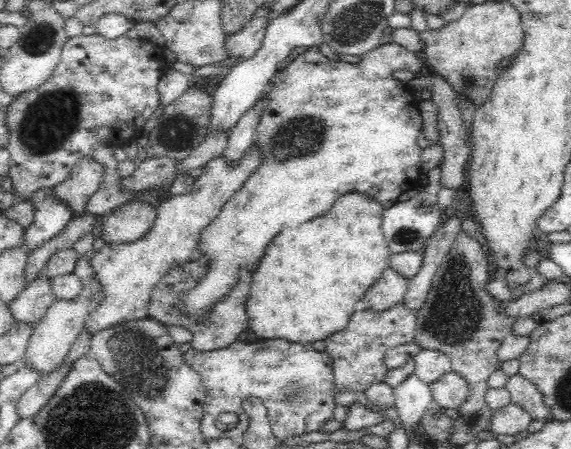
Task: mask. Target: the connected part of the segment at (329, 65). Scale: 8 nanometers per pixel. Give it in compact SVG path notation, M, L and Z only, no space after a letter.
M313 46L312 48L308 49L302 49L297 52L295 55L295 59L293 61L289 61L290 64L284 68L282 72L276 72L274 75L274 78L272 78L272 82L268 84L267 90L268 90L268 104L265 106L264 112L261 114L261 121L259 122L259 125L257 126L257 131L255 134L255 139L257 139L257 144L259 144L259 148L261 148L261 152L263 152L263 155L265 155L265 159L263 159L263 163L261 163L260 169L257 169L255 171L254 175L251 175L249 179L243 183L243 185L236 191L236 193L233 195L233 198L231 198L228 203L223 207L223 210L221 211L221 214L217 217L217 219L213 220L213 223L210 223L202 232L201 232L201 237L200 237L200 253L204 253L204 255L208 255L208 258L210 259L211 265L209 265L209 273L201 279L201 282L199 285L195 286L191 291L188 291L188 294L184 295L184 311L188 311L188 315L190 317L194 317L196 321L200 321L203 323L203 317L207 317L207 313L213 309L213 303L217 303L217 299L221 299L221 295L225 295L225 291L229 291L229 287L233 286L233 283L237 281L237 275L238 275L238 270L241 270L242 268L249 268L255 269L258 267L259 259L261 259L261 255L263 255L263 251L265 247L267 247L267 243L269 243L269 239L273 239L273 235L277 235L277 231L281 231L281 229L285 229L285 227L297 227L297 225L301 225L301 223L305 223L305 221L309 221L309 219L317 218L318 216L323 215L324 213L327 213L329 209L335 204L335 201L339 198L342 197L343 195L352 193L353 191L361 191L361 193L369 195L371 198L375 198L377 202L381 203L381 206L383 208L389 208L392 207L392 205L395 202L398 202L399 197L408 192L411 191L412 189L417 188L418 186L421 185L421 183L424 181L424 174L422 172L422 168L420 165L420 160L421 160L421 155L422 155L422 149L419 147L418 140L420 136L422 135L423 132L423 122L419 110L419 101L414 97L414 90L413 88L407 83L399 82L398 80L395 80L393 78L393 73L395 71L411 71L411 73L414 73L414 75L419 75L423 74L421 71L427 67L428 71L429 65L426 65L426 63L421 60L419 57L417 57L416 54L414 54L411 51L404 50L403 48L395 48L391 47L382 47L379 46L377 49L371 52L364 53L363 55L359 56L359 61L357 63L346 63L346 62L340 62L339 60L329 60L327 57L323 56L319 50L317 50L316 46Z

